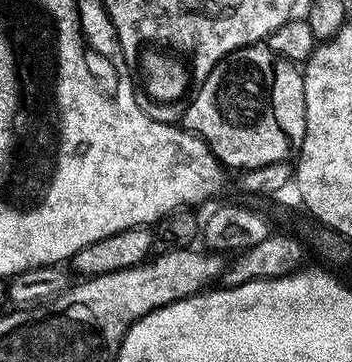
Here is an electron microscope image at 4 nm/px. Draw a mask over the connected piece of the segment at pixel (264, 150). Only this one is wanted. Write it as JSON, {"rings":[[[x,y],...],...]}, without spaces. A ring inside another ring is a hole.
{"rings":[[[205,77],[199,84],[199,92],[195,96],[190,96],[191,104],[188,102],[183,108],[182,126],[191,134],[199,136],[207,142],[207,148],[218,157],[220,164],[224,168],[239,167],[240,172],[249,169],[257,169],[261,165],[273,165],[274,163],[287,163],[290,151],[292,154],[293,147],[290,147],[291,139],[289,135],[281,135],[281,131],[275,125],[271,127],[271,135],[269,137],[261,137],[261,133],[251,133],[253,129],[245,129],[245,131],[237,131],[237,129],[227,129],[223,127],[219,115],[217,115],[217,88],[218,81],[213,81],[209,77]]]}

